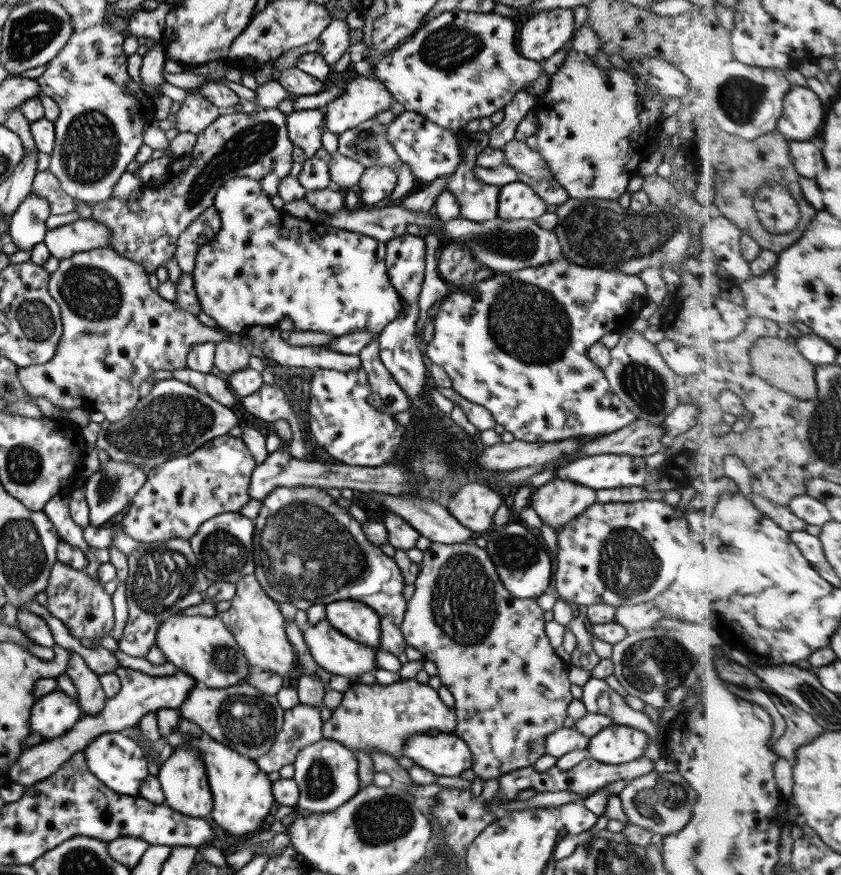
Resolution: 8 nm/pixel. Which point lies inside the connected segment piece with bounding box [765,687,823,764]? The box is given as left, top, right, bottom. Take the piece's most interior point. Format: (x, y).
(800, 727)

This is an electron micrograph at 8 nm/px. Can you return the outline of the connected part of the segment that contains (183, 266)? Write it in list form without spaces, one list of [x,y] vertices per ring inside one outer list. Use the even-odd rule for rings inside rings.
[[[211,206],[206,208],[193,222],[190,222],[189,226],[177,236],[173,258],[181,272],[189,275],[194,273],[197,248],[213,240],[219,228],[218,212]]]

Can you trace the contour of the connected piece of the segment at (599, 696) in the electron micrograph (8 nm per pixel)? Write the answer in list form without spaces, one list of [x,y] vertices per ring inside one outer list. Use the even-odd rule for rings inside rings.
[[[589,677],[581,688],[580,701],[586,712],[609,716],[613,725],[627,725],[629,728],[645,732],[648,742],[642,758],[653,762],[660,758],[656,744],[657,726],[651,722],[647,714],[631,709],[623,701],[623,697],[609,687],[607,680]]]

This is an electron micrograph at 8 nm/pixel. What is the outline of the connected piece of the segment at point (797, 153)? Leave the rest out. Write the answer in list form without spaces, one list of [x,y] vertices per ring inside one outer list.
[[[817,140],[790,141],[791,156],[795,162],[795,168],[799,174],[815,179],[819,172],[825,170],[825,160],[821,154],[821,144]]]

